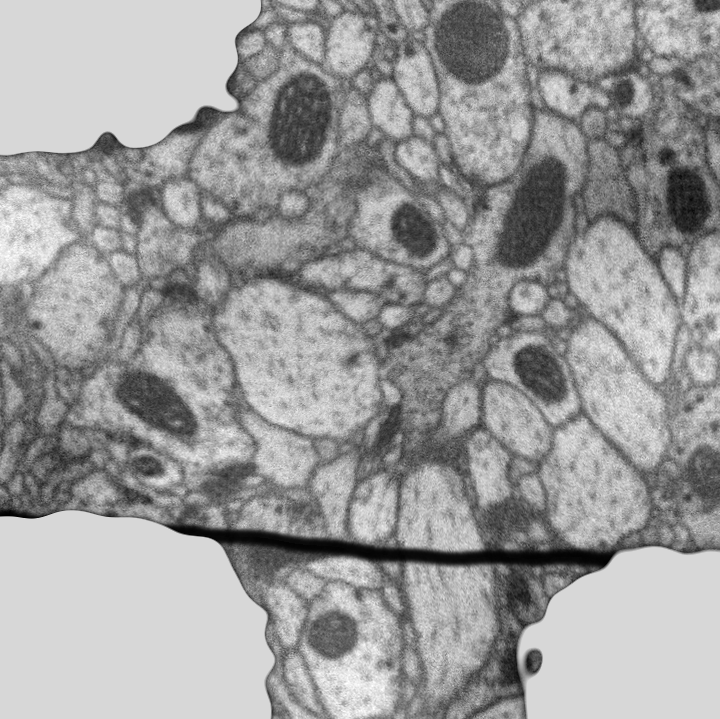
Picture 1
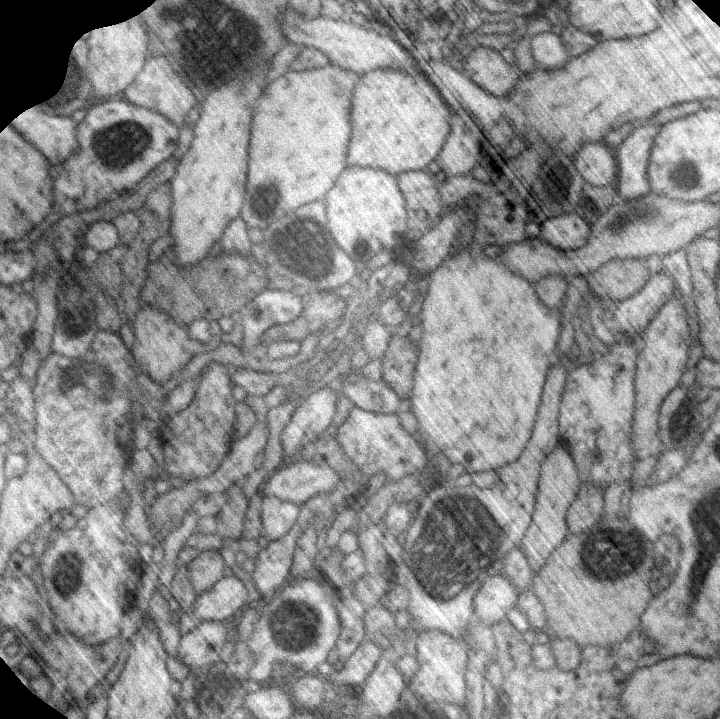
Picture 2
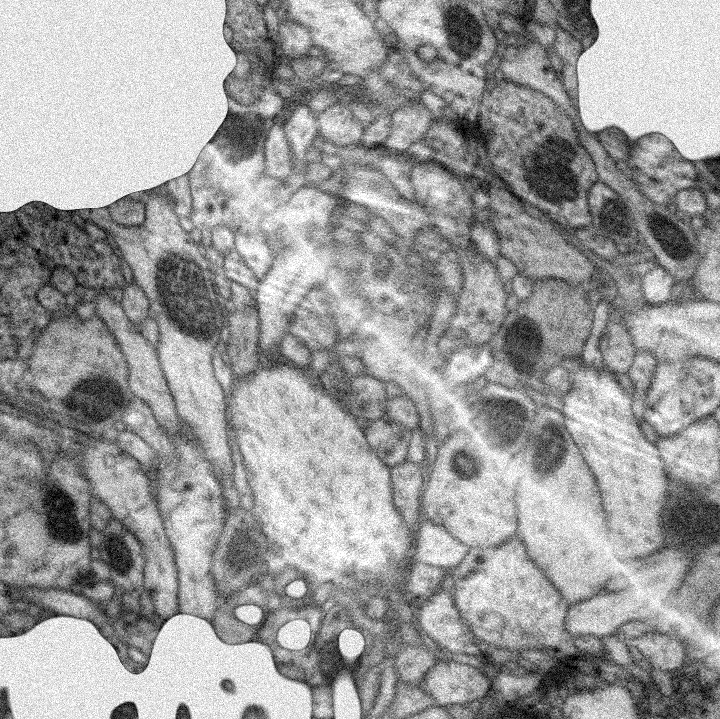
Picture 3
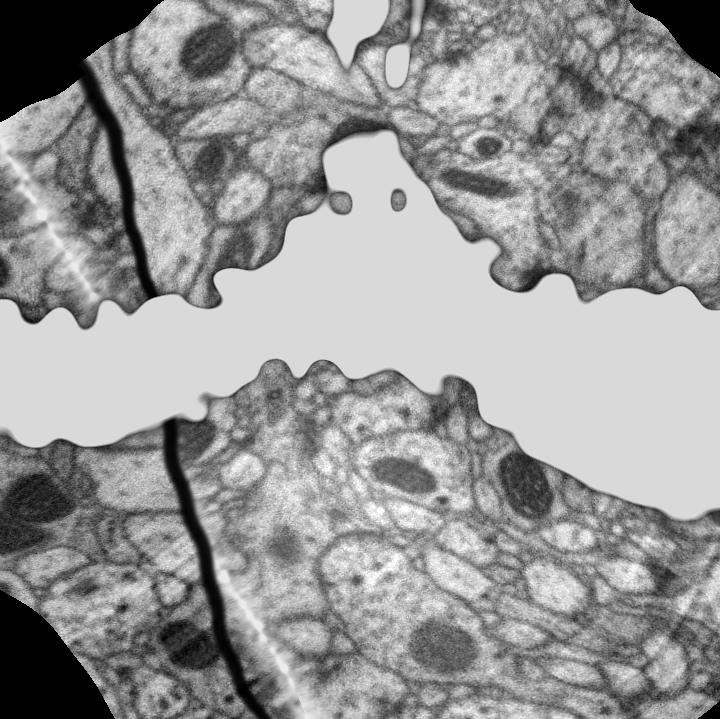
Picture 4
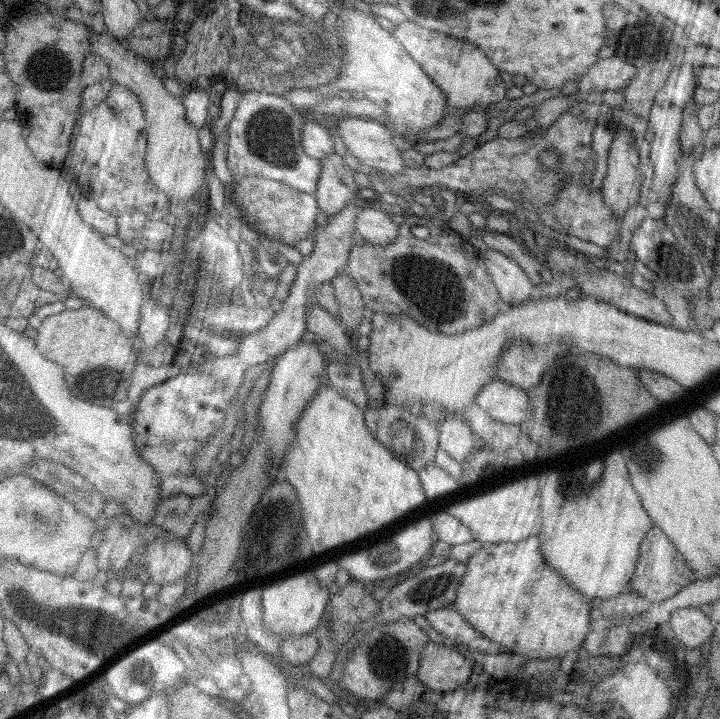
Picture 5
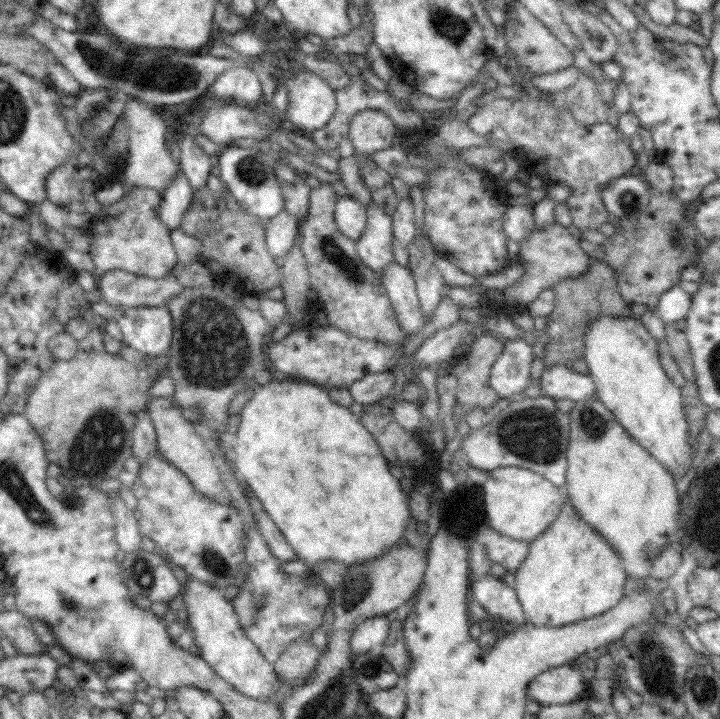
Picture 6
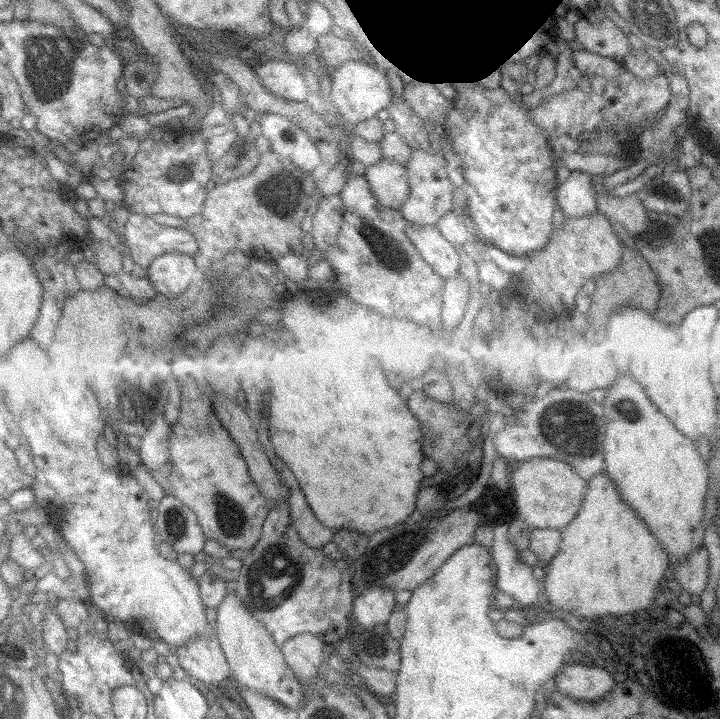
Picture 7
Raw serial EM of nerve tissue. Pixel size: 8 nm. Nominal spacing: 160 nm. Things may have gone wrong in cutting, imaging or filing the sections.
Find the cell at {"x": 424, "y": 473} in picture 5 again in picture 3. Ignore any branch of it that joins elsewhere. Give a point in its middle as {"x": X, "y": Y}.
{"x": 406, "y": 479}

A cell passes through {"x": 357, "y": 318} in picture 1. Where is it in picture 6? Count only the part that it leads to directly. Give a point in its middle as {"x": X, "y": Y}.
{"x": 374, "y": 388}

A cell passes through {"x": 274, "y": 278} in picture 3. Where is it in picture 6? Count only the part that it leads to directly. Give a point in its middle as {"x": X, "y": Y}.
{"x": 374, "y": 248}

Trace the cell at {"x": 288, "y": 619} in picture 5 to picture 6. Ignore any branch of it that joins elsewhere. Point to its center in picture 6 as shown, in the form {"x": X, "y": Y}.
{"x": 370, "y": 633}

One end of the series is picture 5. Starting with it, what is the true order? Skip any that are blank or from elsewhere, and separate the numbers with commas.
5, 3, 2, 6, 7, 4, 1

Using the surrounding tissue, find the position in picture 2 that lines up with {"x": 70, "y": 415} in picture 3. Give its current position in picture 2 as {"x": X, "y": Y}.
{"x": 640, "y": 549}

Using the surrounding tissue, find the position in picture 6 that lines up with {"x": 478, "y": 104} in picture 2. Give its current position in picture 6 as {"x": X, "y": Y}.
{"x": 522, "y": 661}

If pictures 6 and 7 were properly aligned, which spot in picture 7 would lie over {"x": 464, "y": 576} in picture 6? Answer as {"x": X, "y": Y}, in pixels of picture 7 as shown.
{"x": 484, "y": 566}

